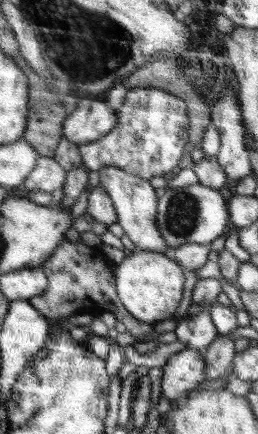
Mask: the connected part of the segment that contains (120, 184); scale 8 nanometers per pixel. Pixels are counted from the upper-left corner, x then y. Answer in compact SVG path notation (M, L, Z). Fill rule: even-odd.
M114 165L102 167L98 173L99 185L106 188L106 192L112 198L117 213L117 223L123 227L126 237L136 245L137 250L158 251L172 257L172 253L168 253L168 246L156 226L157 201L159 199L150 182L140 179L136 175L130 175Z

